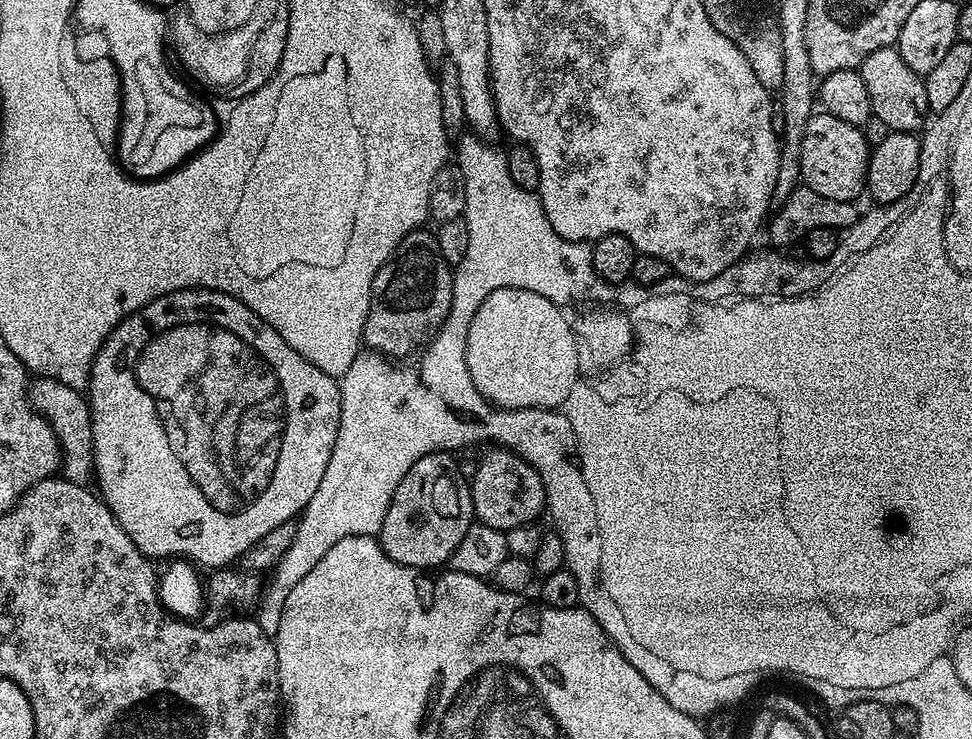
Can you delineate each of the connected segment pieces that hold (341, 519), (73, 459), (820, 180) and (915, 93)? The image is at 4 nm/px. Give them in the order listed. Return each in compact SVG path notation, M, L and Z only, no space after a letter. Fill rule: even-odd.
M444 324L440 327L439 332L428 341L423 351L419 353L418 359L420 361L409 372L404 368L399 368L396 365L399 363L393 362L391 359L381 356L379 352L371 350L361 351L356 361L350 366L350 370L346 370L346 374L339 381L340 425L338 426L338 438L334 442L334 450L330 454L330 466L326 466L326 474L322 474L322 482L318 482L318 490L314 490L314 498L310 498L310 502L304 507L304 511L300 513L295 521L296 537L294 542L290 542L290 550L286 550L286 554L282 554L282 558L276 563L276 567L271 573L271 576L273 575L272 581L269 584L267 581L259 605L254 612L254 619L262 626L265 634L275 637L282 618L284 603L290 594L290 590L294 590L294 586L298 582L302 582L302 578L306 578L306 574L310 574L310 570L314 570L314 566L318 566L318 562L322 562L322 554L326 554L326 550L330 550L330 546L334 546L334 542L342 542L342 538L350 538L351 536L376 536L379 533L382 526L382 518L386 518L386 510L394 498L394 490L398 486L398 482L402 482L402 478L406 478L406 470L410 470L410 466L414 466L414 462L418 462L418 458L429 456L435 452L455 453L455 448L466 447L468 440L474 439L476 432L483 430L484 424L493 423L494 408L475 388L474 382L470 378L470 372L467 370L466 348L467 332L456 332L456 324Z
M41 376L31 381L28 398L33 408L48 421L54 430L62 449L63 479L75 484L91 485L94 480L92 459L92 412L87 399L77 389L66 386L49 376Z
M820 110L810 118L806 126L806 134L802 138L800 151L800 179L803 187L814 190L814 194L822 194L822 198L834 198L834 202L855 201L859 192L863 193L868 179L868 158L870 146L866 142L863 131L850 122L842 122L842 118L834 118L829 112Z
M896 46L874 50L874 54L863 60L858 71L862 82L866 82L866 90L870 90L872 114L886 122L889 132L916 134L925 127L930 113L926 102L924 77L903 61L902 54Z

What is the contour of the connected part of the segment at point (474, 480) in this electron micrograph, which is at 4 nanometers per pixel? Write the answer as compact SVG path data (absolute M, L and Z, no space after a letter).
M493 446L493 448L485 454L484 461L477 466L476 473L471 473L470 487L472 489L472 511L475 519L479 521L479 523L490 526L499 532L506 533L511 528L517 528L523 524L539 521L540 512L542 516L546 508L542 478L538 478L534 466L530 466L520 456L515 456L509 448Z

